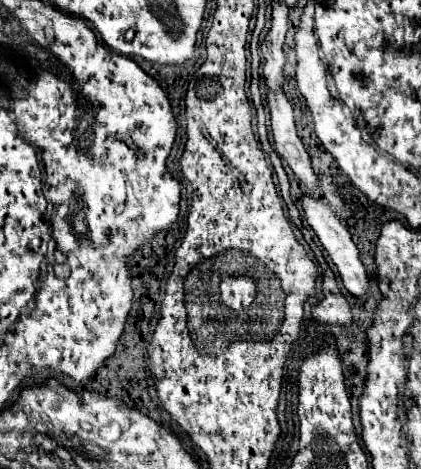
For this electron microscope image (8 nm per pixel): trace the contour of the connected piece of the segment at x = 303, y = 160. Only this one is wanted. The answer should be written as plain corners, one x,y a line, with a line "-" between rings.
267,90
267,102
269,102
269,114
271,114
271,132
275,140
275,148
279,156
289,164
289,168
295,172
299,184
313,194
313,190
319,190
319,178
311,168
311,156
307,154
301,138
297,136
295,120
293,120
293,106
285,98
285,94
269,92

